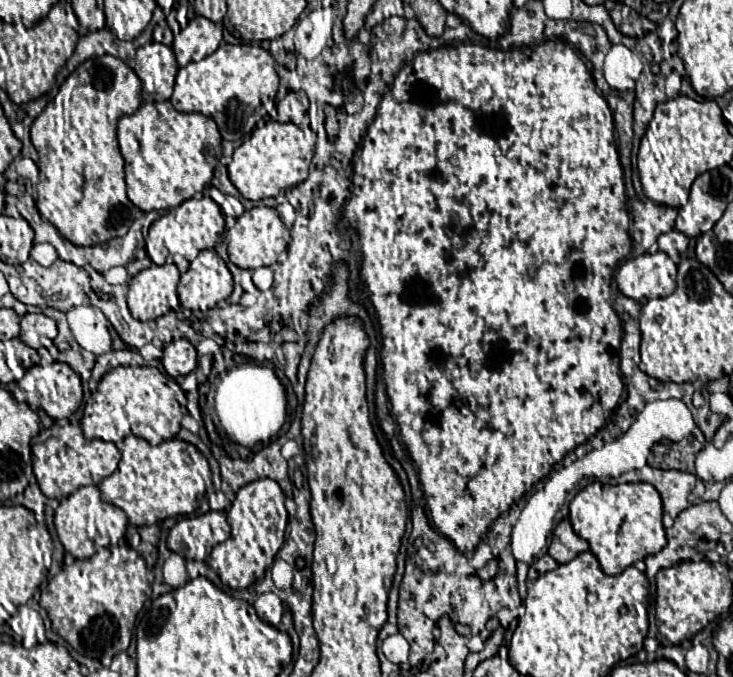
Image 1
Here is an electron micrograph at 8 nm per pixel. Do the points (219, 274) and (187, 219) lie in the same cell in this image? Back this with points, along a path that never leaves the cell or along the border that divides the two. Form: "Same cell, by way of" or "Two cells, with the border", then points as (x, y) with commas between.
Two cells, with the border (180, 275), (187, 272), (189, 265), (197, 258), (201, 251), (214, 249)

